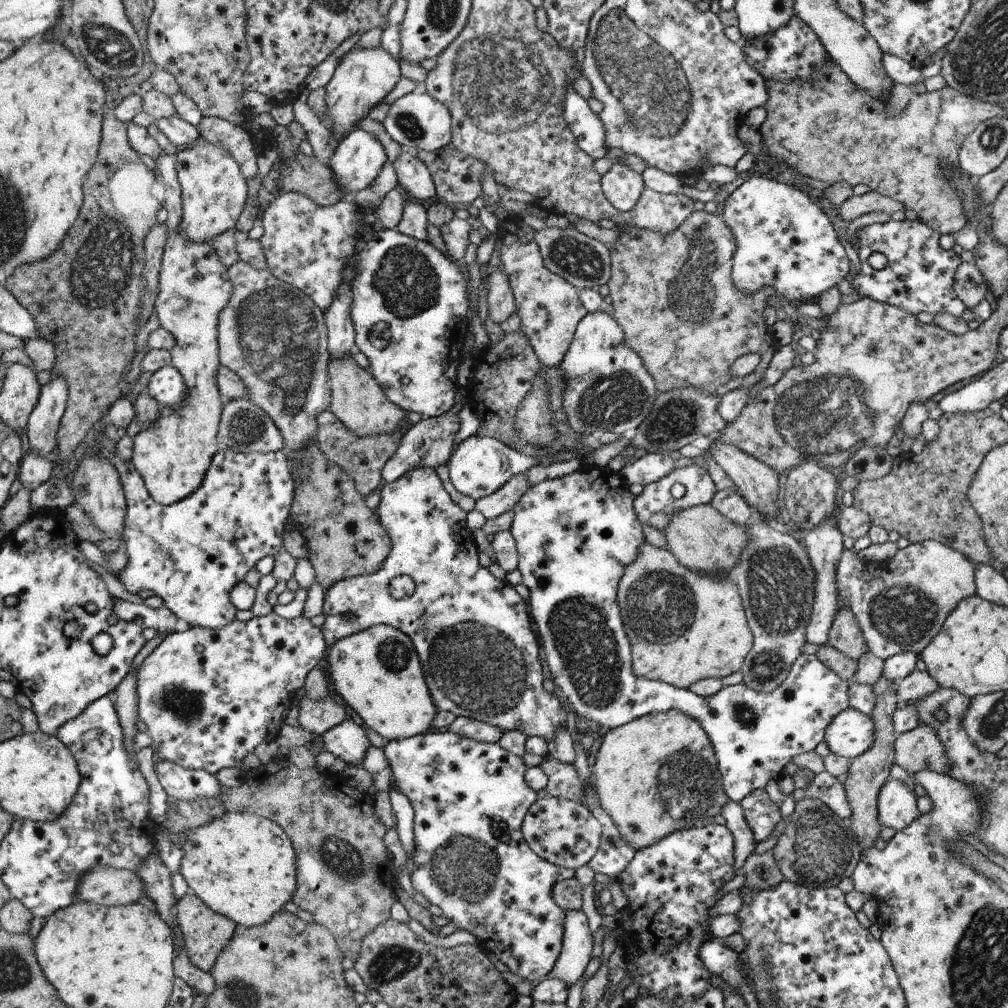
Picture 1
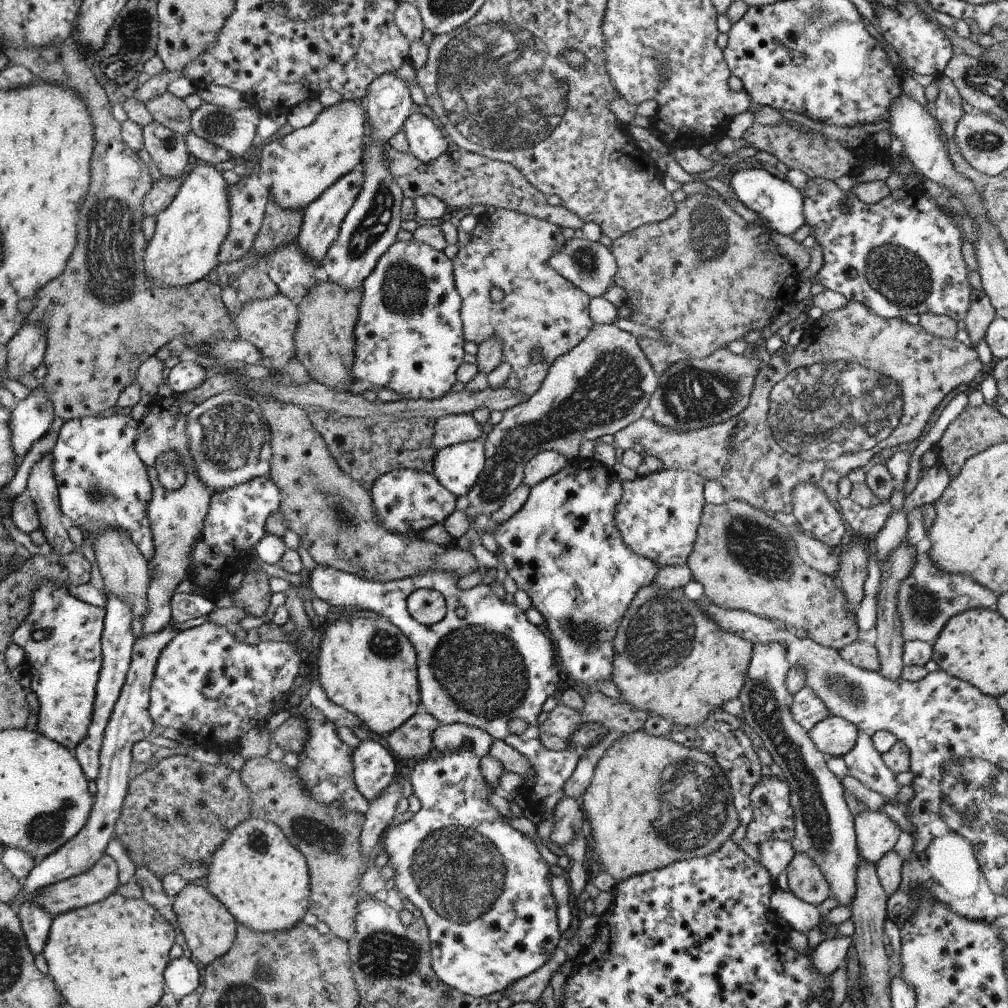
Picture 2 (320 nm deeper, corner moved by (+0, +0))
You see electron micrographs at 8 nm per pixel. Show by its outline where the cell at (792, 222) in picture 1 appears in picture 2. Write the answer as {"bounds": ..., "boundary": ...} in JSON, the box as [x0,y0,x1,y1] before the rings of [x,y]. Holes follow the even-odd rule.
{"bounds":[730,168,805,236],"boundary":[[[748,168],[736,171],[730,180],[737,200],[760,217],[760,225],[766,230],[774,229],[786,236],[792,236],[805,224],[803,215],[803,194],[788,180],[782,180],[762,168]]]}

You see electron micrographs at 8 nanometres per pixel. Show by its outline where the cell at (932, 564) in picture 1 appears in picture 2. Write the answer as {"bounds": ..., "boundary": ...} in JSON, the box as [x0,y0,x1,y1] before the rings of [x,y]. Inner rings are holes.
{"bounds":[897,554,998,643],"boundary":[[[918,554],[916,564],[912,569],[911,575],[902,581],[901,587],[897,592],[899,613],[903,637],[906,641],[920,639],[927,643],[933,643],[946,623],[954,616],[970,609],[992,609],[997,608],[998,594],[990,589],[978,584],[968,575],[949,575],[942,572],[929,558],[929,554]]]}

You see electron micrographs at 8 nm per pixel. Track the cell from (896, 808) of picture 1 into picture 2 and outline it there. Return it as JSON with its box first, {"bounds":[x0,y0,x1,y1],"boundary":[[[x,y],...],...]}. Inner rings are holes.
{"bounds":[853,810,902,864],"boundary":[[[866,810],[854,817],[853,821],[859,858],[866,863],[876,864],[895,847],[902,833],[884,812]]]}

